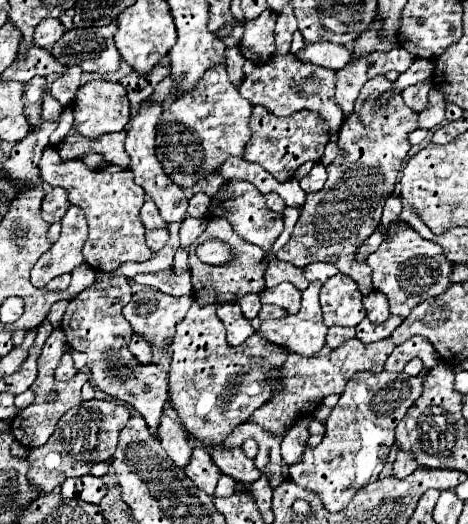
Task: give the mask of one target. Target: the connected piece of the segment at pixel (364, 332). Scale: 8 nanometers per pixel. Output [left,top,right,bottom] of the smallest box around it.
[357,316,403,342]

